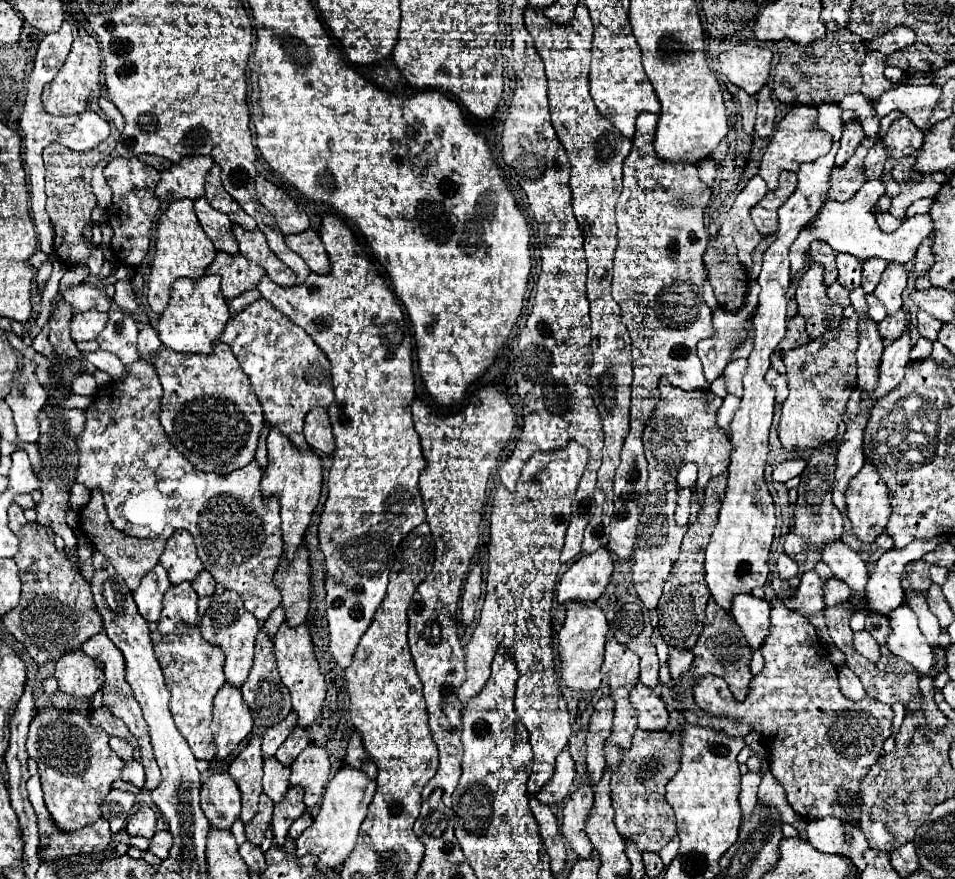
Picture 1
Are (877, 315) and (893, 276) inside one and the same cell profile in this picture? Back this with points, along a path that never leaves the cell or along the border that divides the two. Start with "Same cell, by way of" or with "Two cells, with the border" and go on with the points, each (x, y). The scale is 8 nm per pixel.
Two cells, with the border (873, 294), (882, 302), (882, 305), (885, 306), (888, 315)

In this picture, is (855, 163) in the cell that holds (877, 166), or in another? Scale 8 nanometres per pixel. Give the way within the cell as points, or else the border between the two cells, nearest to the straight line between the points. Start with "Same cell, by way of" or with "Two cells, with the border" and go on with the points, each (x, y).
Two cells, with the border (866, 179), (864, 163), (866, 155), (869, 153), (869, 150), (873, 148), (874, 145), (877, 145), (877, 142), (879, 142), (880, 139)

